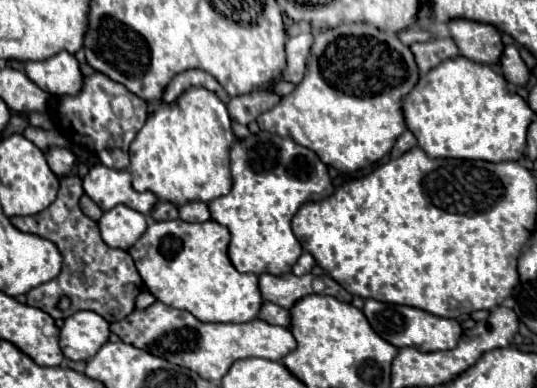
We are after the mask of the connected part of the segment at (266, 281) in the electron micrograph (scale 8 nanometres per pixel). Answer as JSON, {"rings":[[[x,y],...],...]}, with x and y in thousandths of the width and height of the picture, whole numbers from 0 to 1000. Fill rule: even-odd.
{"rings":[[[531,704],[531,709],[486,709],[482,714],[482,740],[490,755],[493,776],[505,776],[512,786],[523,786],[531,796],[542,796],[557,771],[564,771],[568,760],[583,755],[579,740],[583,709],[546,709],[546,704]]]}

